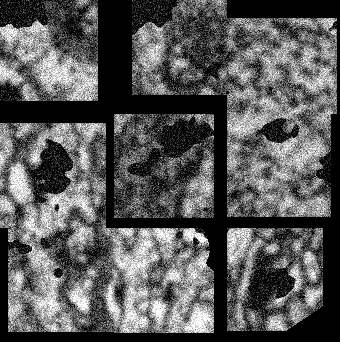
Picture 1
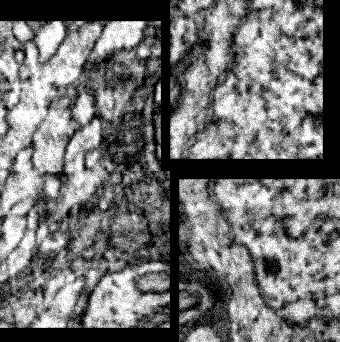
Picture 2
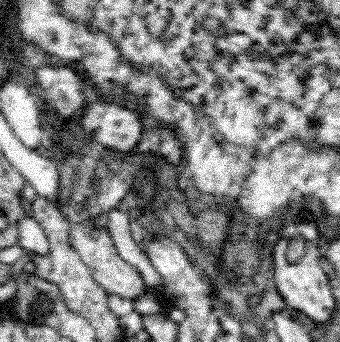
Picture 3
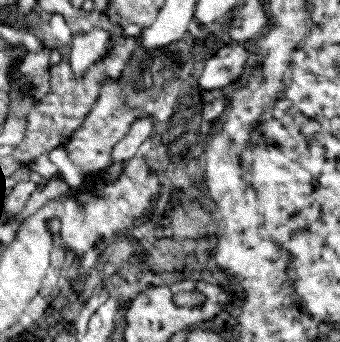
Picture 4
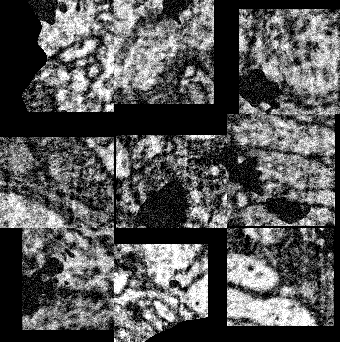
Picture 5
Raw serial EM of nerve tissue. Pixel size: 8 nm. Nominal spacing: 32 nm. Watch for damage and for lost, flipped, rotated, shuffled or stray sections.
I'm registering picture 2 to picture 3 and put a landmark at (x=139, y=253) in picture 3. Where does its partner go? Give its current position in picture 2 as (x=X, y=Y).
(x=77, y=168)

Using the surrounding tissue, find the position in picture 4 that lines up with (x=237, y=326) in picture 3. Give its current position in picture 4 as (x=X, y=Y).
(x=92, y=263)

